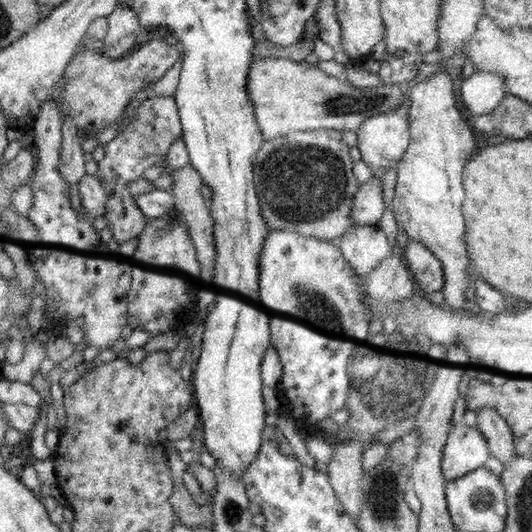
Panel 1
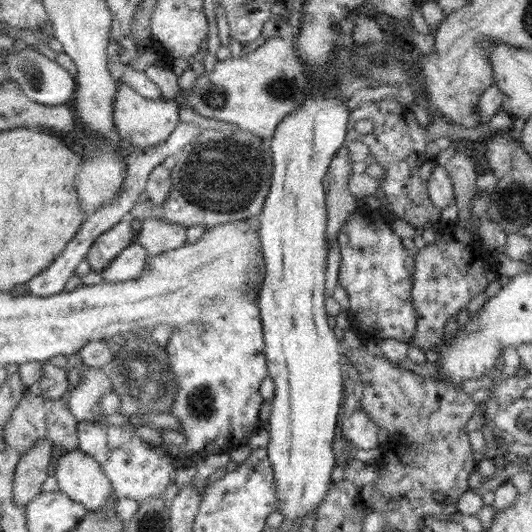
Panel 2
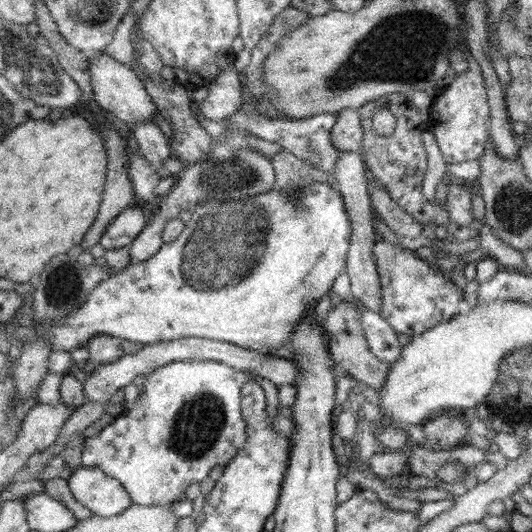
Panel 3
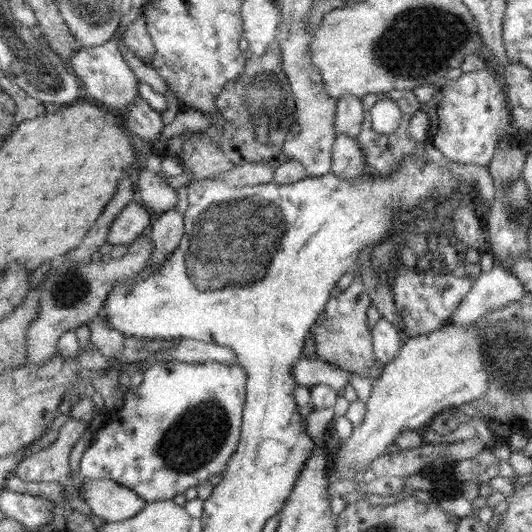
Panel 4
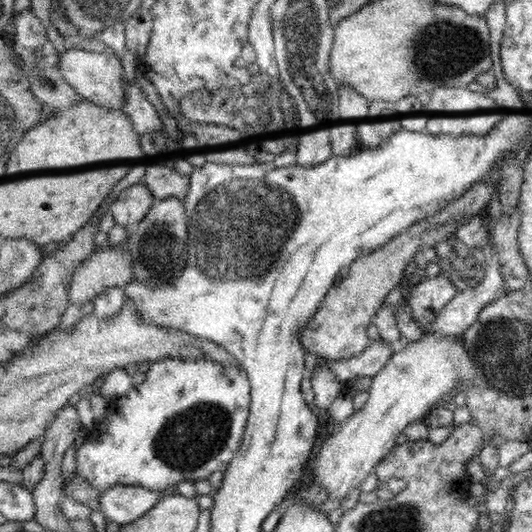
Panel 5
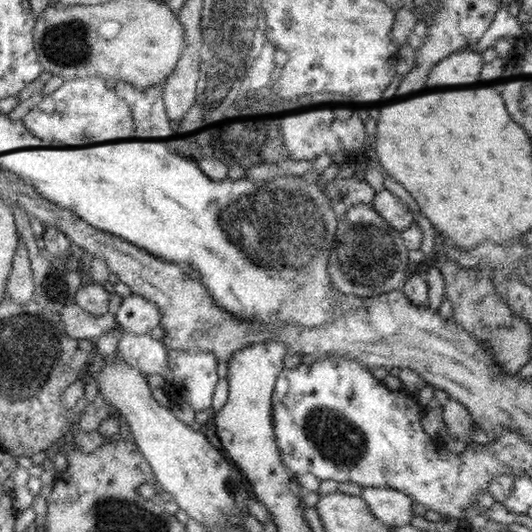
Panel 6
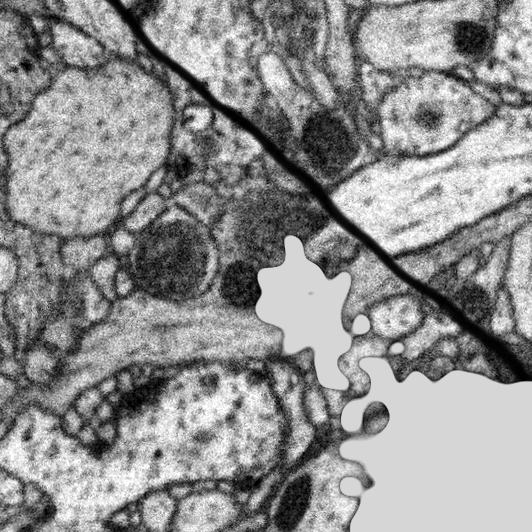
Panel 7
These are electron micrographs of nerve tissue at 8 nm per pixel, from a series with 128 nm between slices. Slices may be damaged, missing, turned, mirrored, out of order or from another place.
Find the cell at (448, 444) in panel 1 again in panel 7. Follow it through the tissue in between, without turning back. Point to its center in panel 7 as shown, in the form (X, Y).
(157, 509)

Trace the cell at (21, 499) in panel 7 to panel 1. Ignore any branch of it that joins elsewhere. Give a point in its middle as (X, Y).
(476, 503)

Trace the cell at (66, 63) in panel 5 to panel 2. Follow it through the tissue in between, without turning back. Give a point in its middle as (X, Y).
(146, 123)

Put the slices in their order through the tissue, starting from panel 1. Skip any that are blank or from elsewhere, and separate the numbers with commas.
1, 2, 3, 4, 5, 6, 7

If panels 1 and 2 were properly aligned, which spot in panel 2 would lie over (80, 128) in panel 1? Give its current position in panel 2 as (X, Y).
(449, 118)

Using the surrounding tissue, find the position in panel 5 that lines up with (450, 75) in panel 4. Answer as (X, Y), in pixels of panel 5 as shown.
(452, 90)

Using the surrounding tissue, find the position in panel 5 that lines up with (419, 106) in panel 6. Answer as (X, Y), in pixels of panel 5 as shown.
(113, 133)

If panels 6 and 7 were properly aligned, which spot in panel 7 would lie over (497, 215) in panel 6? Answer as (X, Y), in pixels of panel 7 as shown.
(38, 217)

